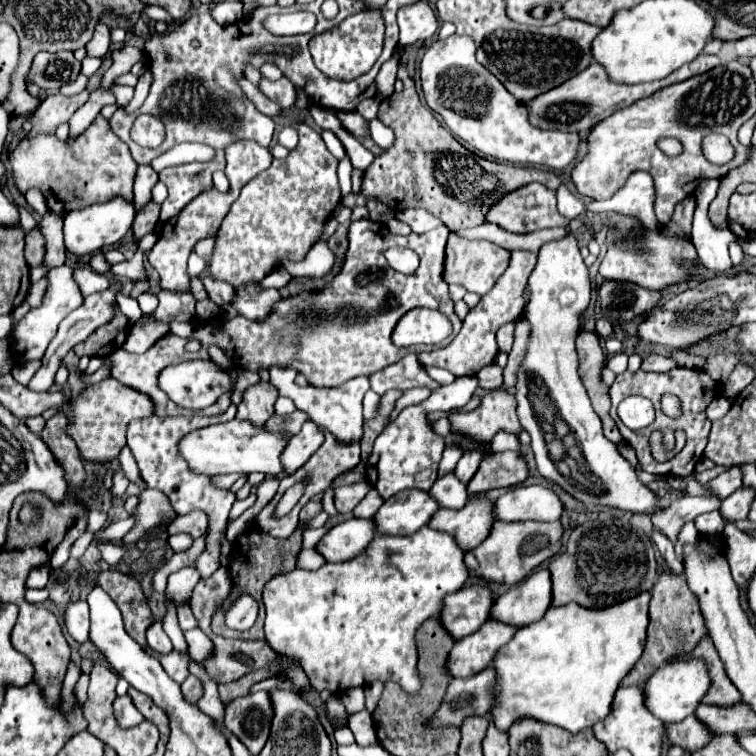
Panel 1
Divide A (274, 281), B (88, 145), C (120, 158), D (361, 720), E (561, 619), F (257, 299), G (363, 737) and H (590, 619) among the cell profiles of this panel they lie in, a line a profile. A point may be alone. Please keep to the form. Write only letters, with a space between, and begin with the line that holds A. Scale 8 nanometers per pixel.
A
B C
D G
E H
F

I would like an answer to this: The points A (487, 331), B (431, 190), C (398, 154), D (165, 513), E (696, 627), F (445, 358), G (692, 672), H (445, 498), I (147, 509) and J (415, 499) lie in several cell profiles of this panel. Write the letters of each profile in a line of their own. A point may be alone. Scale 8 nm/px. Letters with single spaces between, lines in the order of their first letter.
A F
B C
D I
E
G
H
J

